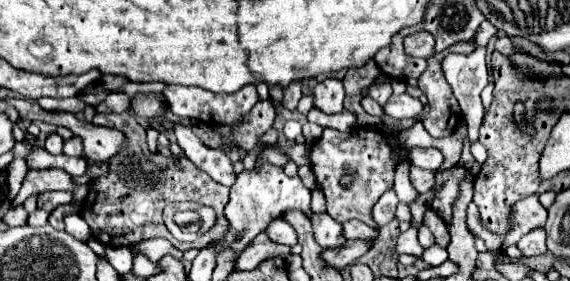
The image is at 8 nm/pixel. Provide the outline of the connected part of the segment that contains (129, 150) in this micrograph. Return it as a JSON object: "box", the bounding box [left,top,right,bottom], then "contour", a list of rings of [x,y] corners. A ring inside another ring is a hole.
{"box":[81,112,229,250],"contour":[[[131,112],[123,114],[97,114],[93,118],[93,124],[111,126],[127,134],[129,146],[123,148],[115,158],[109,160],[109,176],[107,178],[95,178],[89,182],[89,194],[83,202],[81,216],[89,224],[93,236],[105,244],[105,246],[135,246],[149,238],[167,238],[175,248],[189,250],[199,248],[195,242],[179,242],[175,240],[169,230],[163,224],[163,208],[171,200],[189,200],[199,202],[205,206],[211,206],[217,214],[217,222],[213,230],[205,232],[207,242],[217,240],[225,228],[227,220],[223,218],[223,208],[229,202],[229,188],[213,182],[203,170],[199,170],[191,160],[187,158],[165,158],[163,154],[151,154],[147,150],[145,142],[145,128],[137,122],[137,118]]]}

